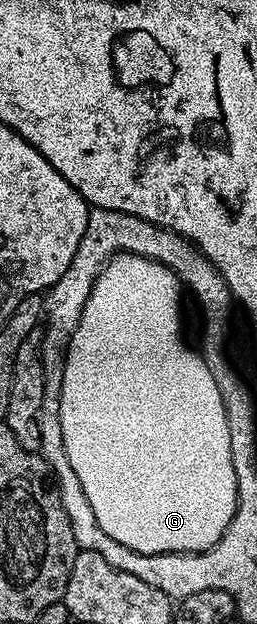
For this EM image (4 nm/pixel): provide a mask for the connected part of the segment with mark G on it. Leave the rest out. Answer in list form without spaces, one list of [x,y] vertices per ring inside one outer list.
[[[129,253],[115,255],[96,277],[70,338],[70,344],[66,347],[64,381],[60,389],[60,425],[64,449],[68,453],[68,461],[72,461],[72,469],[76,469],[76,477],[80,477],[80,485],[84,485],[84,497],[88,497],[88,505],[92,505],[92,513],[96,513],[100,529],[104,529],[108,537],[120,541],[120,545],[128,545],[128,549],[136,549],[136,553],[149,555],[163,555],[173,551],[193,553],[212,549],[212,545],[216,545],[224,537],[238,508],[234,443],[232,438],[230,439],[232,421],[226,416],[226,406],[220,397],[220,389],[205,359],[182,340],[182,295],[184,296],[182,284],[163,263]]]

